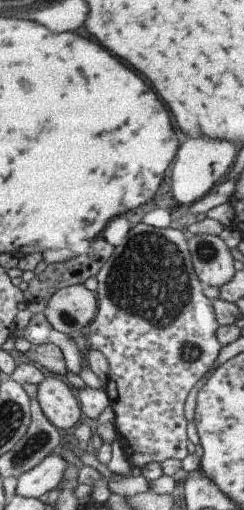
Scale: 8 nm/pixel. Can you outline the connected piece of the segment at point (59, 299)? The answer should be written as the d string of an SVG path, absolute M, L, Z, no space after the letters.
M82 284L63 286L48 299L44 309L48 323L57 332L71 334L90 323L98 309L97 299Z

